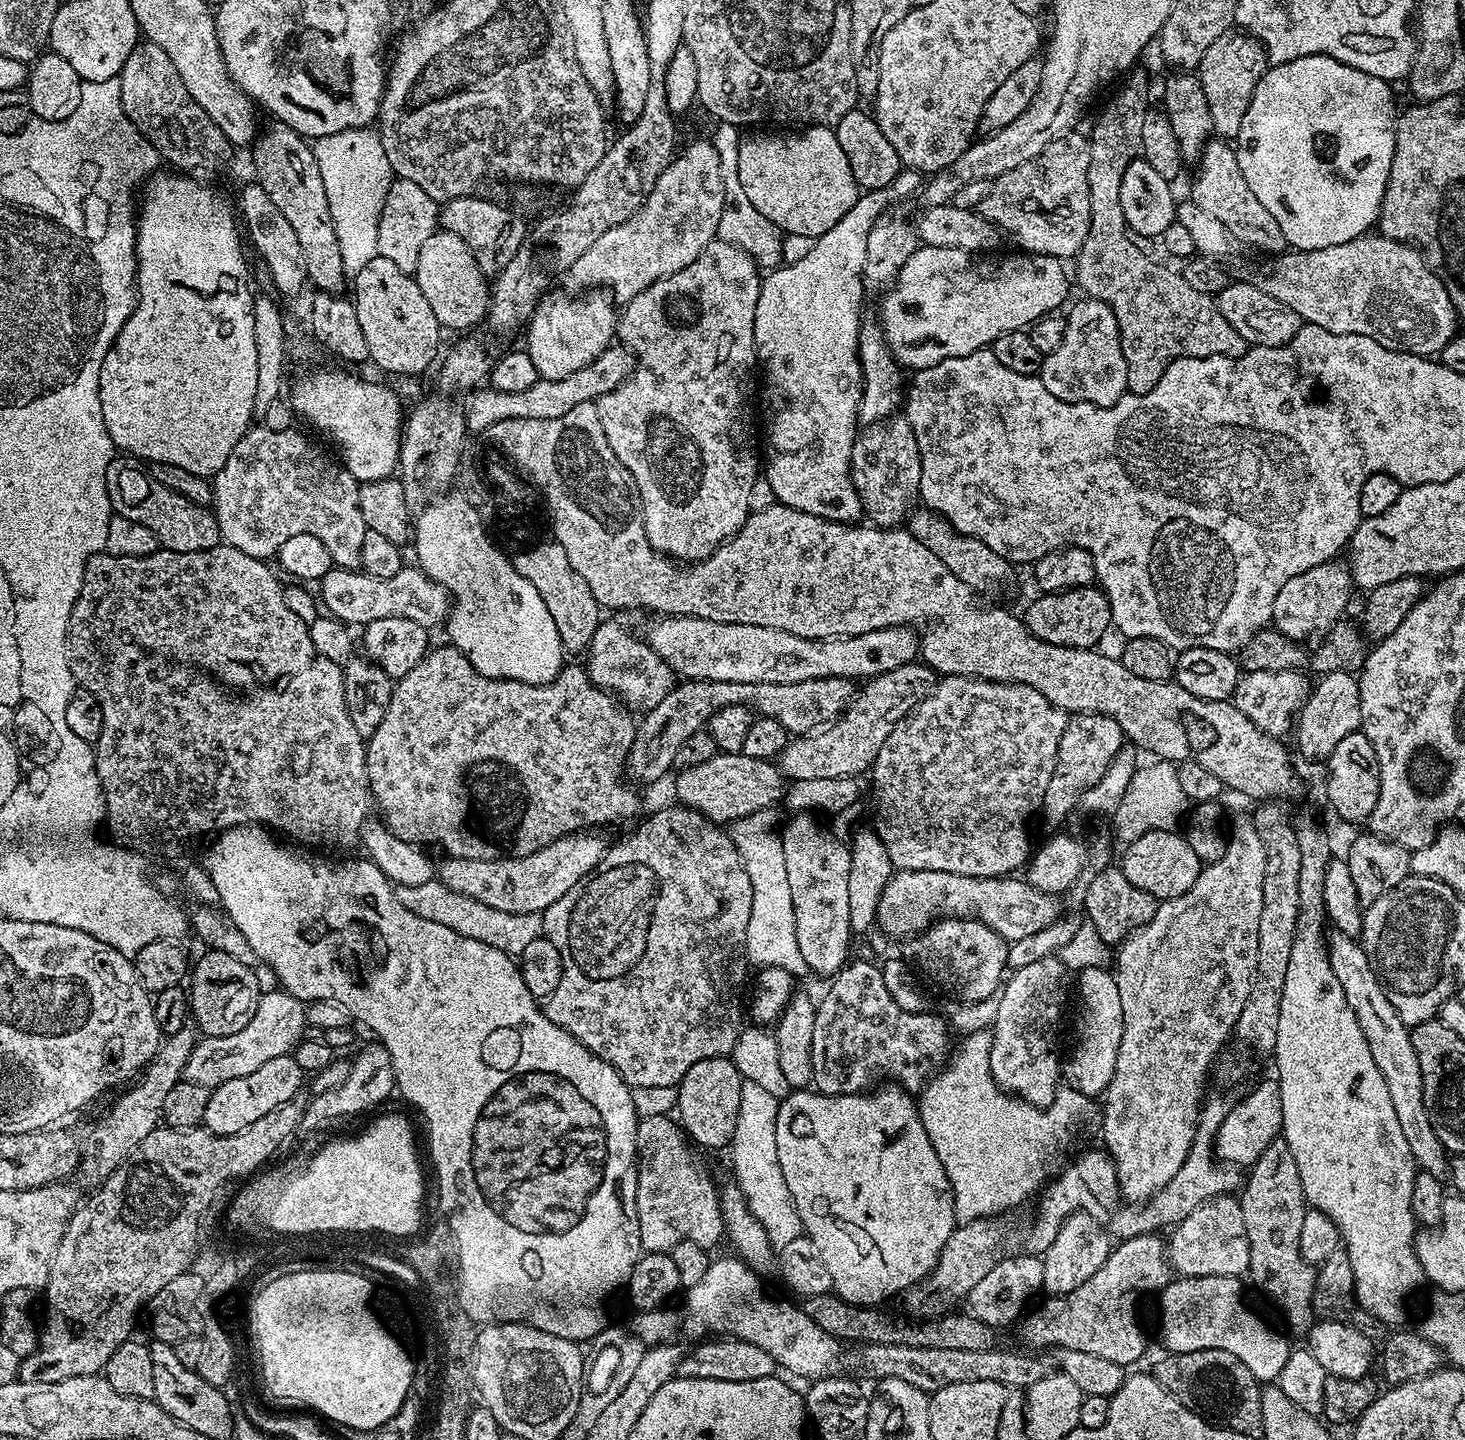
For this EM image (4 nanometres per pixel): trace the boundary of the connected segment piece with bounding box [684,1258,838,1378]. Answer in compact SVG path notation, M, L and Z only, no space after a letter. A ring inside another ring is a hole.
M713 1259L709 1263L706 1274L702 1274L702 1282L687 1289L684 1300L684 1312L688 1320L700 1332L727 1334L742 1342L754 1342L754 1346L762 1346L766 1354L776 1359L777 1365L796 1376L807 1378L823 1378L833 1371L836 1364L836 1337L826 1334L822 1326L818 1326L804 1313L799 1303L791 1304L788 1300L775 1300L764 1293L755 1271L743 1260Z

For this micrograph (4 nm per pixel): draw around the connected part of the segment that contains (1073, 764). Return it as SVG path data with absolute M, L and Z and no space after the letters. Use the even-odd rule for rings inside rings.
M1082 712L1069 719L1066 730L1062 730L1062 738L1058 742L1058 758L1054 778L1050 778L1050 786L1046 786L1046 798L1042 805L1042 816L1048 820L1064 820L1072 812L1072 807L1077 807L1083 792L1091 788L1103 776L1104 771L1110 766L1121 748L1125 747L1126 737L1124 731L1118 726L1114 718L1104 716L1101 712Z

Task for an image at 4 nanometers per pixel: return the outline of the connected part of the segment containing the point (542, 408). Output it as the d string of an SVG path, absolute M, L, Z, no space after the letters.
M609 346L602 354L598 354L598 358L594 358L594 362L582 366L582 370L574 370L574 374L566 374L566 378L557 380L541 378L538 382L534 382L534 386L529 386L518 394L499 392L491 386L481 387L471 393L472 401L466 404L469 433L487 433L490 426L510 418L562 418L562 414L574 410L574 406L593 403L606 394L618 390L618 386L622 386L632 377L637 363L638 356L633 349Z

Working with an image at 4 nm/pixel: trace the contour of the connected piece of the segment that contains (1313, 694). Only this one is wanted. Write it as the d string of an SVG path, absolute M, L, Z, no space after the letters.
M1325 672L1308 693L1308 701L1298 713L1294 724L1294 737L1300 752L1312 760L1327 761L1328 755L1338 747L1346 734L1361 731L1360 682L1350 672Z

